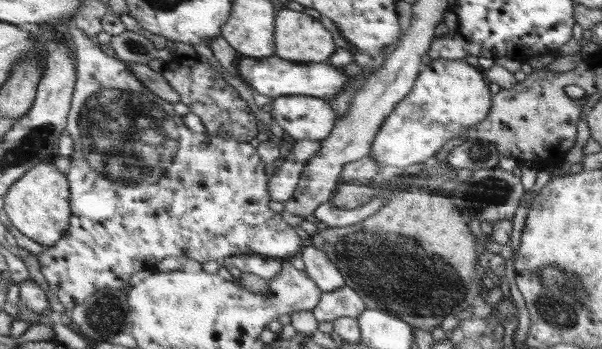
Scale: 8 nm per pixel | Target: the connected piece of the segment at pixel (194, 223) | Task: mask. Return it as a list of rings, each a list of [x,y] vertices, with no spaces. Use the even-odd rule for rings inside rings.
[[[75,17],[66,23],[68,34],[76,42],[78,54],[78,84],[74,94],[74,104],[70,112],[67,131],[75,138],[75,153],[71,156],[72,166],[68,173],[72,186],[72,206],[74,215],[71,219],[69,232],[59,241],[57,245],[45,248],[40,255],[42,272],[48,279],[51,295],[56,295],[65,306],[66,312],[71,313],[77,306],[85,304],[89,298],[107,287],[113,289],[125,289],[131,287],[131,278],[141,272],[141,270],[153,269],[153,264],[161,262],[167,257],[187,256],[203,264],[210,260],[221,260],[237,254],[245,255],[265,255],[273,256],[297,256],[297,250],[301,248],[301,238],[295,234],[295,228],[283,222],[283,218],[277,212],[269,210],[269,200],[271,200],[269,185],[270,178],[265,173],[265,162],[261,161],[256,148],[248,142],[231,138],[221,138],[219,135],[209,133],[199,133],[192,131],[183,122],[183,116],[178,115],[173,110],[173,103],[167,102],[156,95],[135,75],[135,71],[130,68],[129,63],[118,60],[117,57],[109,56],[101,50],[101,46],[95,38],[91,37],[87,31],[83,31]]]

